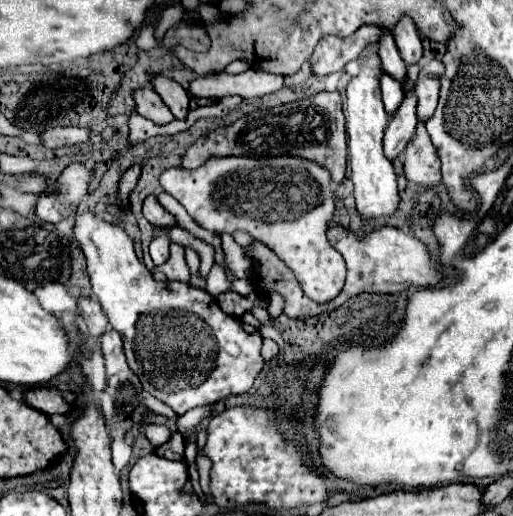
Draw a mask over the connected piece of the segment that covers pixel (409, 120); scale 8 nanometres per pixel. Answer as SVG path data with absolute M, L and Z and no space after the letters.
M406 94L402 106L398 108L398 112L390 118L390 124L386 128L384 134L384 156L388 160L394 160L412 140L414 132L416 132L416 96L414 94Z

